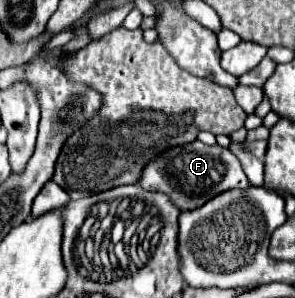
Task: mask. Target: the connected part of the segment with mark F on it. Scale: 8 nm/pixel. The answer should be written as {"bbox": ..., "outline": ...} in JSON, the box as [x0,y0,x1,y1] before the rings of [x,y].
{"bbox":[139,140,249,210],"outline":[[[195,140],[191,144],[183,144],[179,148],[169,148],[155,156],[147,168],[143,168],[143,176],[139,178],[139,186],[155,192],[163,192],[169,200],[181,210],[195,210],[201,208],[205,202],[215,198],[221,192],[239,188],[245,190],[249,180],[241,168],[241,162],[227,150],[217,144],[205,146],[203,142]]]}

